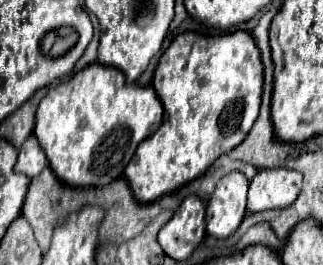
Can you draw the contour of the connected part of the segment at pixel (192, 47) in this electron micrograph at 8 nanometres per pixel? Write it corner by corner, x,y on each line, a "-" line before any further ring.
238,30
222,36
200,36
196,32
178,34
158,60
152,80
152,86
164,104
164,122
152,136
148,136
148,140
140,142
134,156
136,160
128,162
128,168
124,168
124,176
136,200
146,204
174,192
202,176
222,154
236,148
258,118
262,80
264,68
260,62
260,50
250,32

